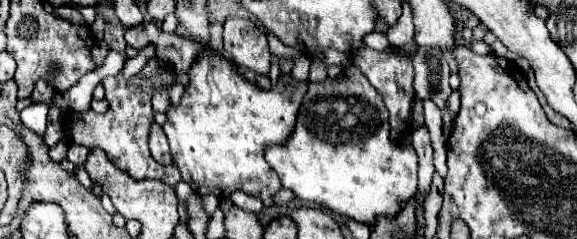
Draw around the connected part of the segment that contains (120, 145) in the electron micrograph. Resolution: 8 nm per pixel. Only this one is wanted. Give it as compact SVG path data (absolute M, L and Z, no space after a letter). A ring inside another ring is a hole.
M166 66L166 70L162 74L156 74L154 78L144 78L144 76L132 76L132 78L124 78L124 76L108 76L102 80L102 86L106 88L106 100L108 100L108 110L104 114L96 114L94 110L88 112L74 112L70 116L70 122L66 124L66 132L70 136L72 142L82 144L86 148L102 148L106 152L106 156L124 172L132 174L134 180L144 180L144 178L156 178L156 180L164 180L170 186L178 184L180 178L180 170L172 164L172 166L162 166L158 164L148 150L148 134L150 134L150 126L154 122L154 112L152 112L152 104L150 98L158 88L170 88L176 82L174 70L170 66Z

